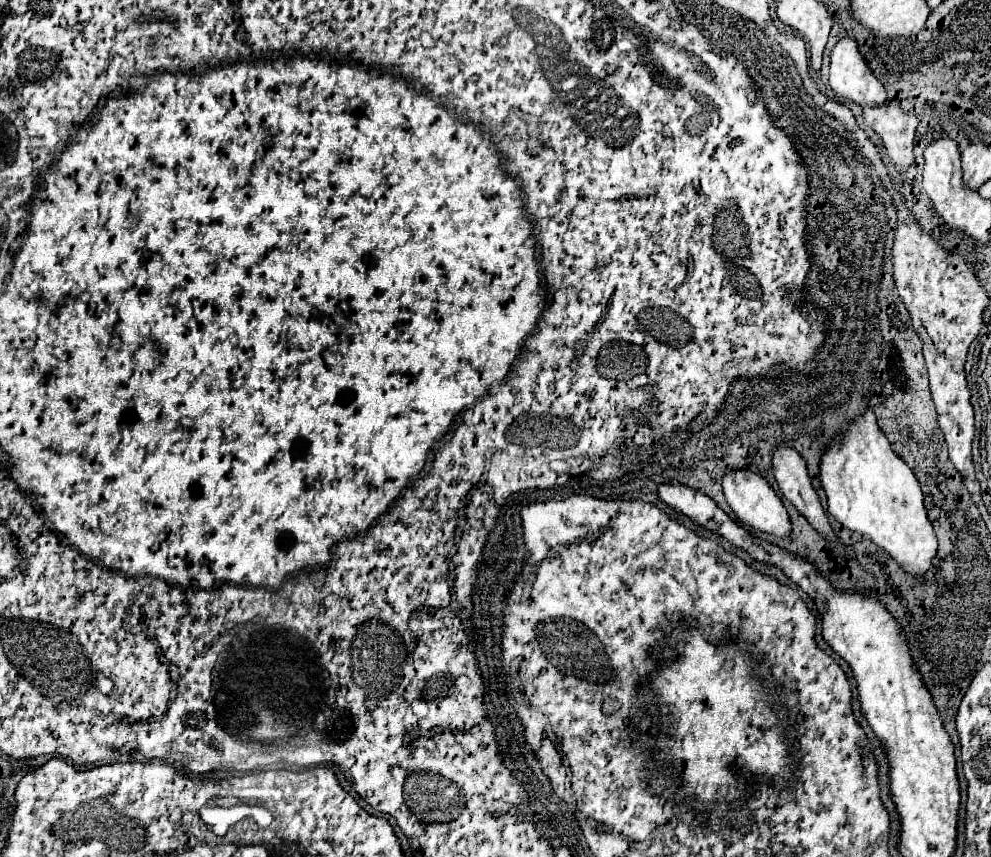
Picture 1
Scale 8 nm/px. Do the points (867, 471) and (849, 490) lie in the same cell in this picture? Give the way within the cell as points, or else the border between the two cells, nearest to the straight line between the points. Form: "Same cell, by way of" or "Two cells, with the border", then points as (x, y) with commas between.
Same cell, by way of (846, 488)

